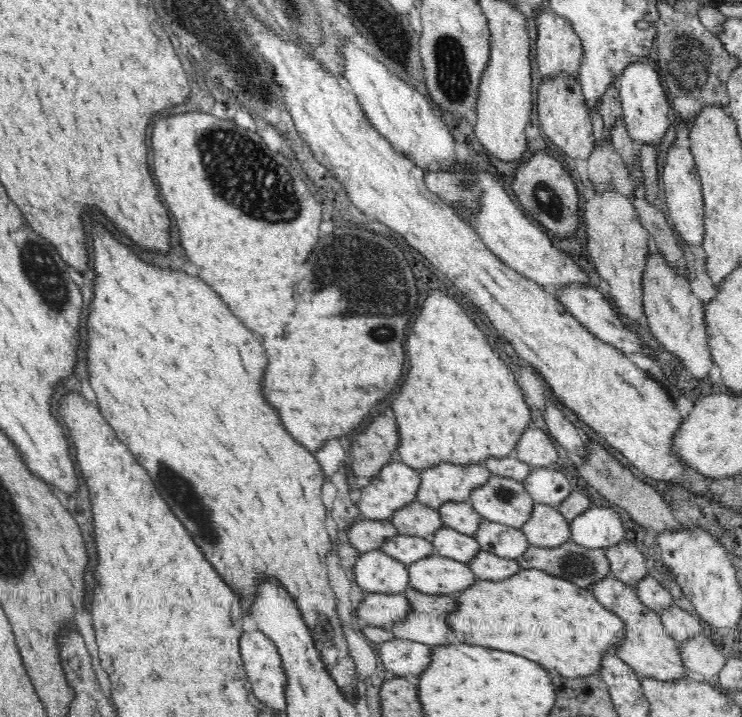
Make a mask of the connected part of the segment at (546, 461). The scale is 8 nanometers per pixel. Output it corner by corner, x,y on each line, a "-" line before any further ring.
529,427
521,434
514,448
514,456
531,467
551,467
558,460
558,453
550,436
542,429

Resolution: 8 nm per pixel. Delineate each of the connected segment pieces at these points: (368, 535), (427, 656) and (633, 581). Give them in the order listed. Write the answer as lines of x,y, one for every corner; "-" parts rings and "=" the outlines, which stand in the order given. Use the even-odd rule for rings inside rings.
362,517
352,521
346,532
352,546
362,553
376,550
387,538
398,535
391,519
376,520
=
394,638
377,644
380,660
389,676
404,677
419,674
431,661
431,643
407,638
=
620,541
618,544
605,548
614,577
634,587
647,574
646,548
635,542

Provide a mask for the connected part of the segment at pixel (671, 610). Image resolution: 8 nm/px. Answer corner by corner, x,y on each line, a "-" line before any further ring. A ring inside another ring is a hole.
672,605
662,609
659,613
665,631
679,644
702,634
702,627
698,618
688,611
681,609
681,605

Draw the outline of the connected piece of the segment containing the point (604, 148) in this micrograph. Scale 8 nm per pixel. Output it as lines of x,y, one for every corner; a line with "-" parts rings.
603,138
602,145
594,146
587,162
588,175
586,177
595,186
595,192
602,194
604,190
613,186
615,192
619,192
626,196
626,199
632,200
634,179
628,175
628,166
610,141

